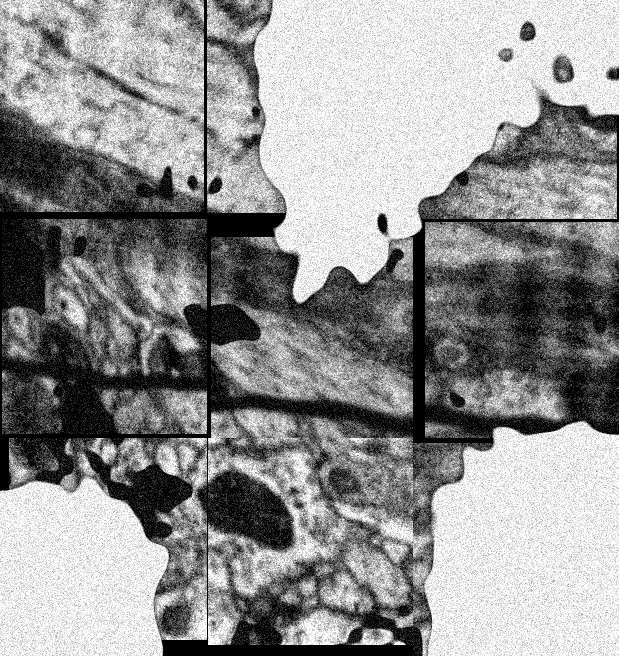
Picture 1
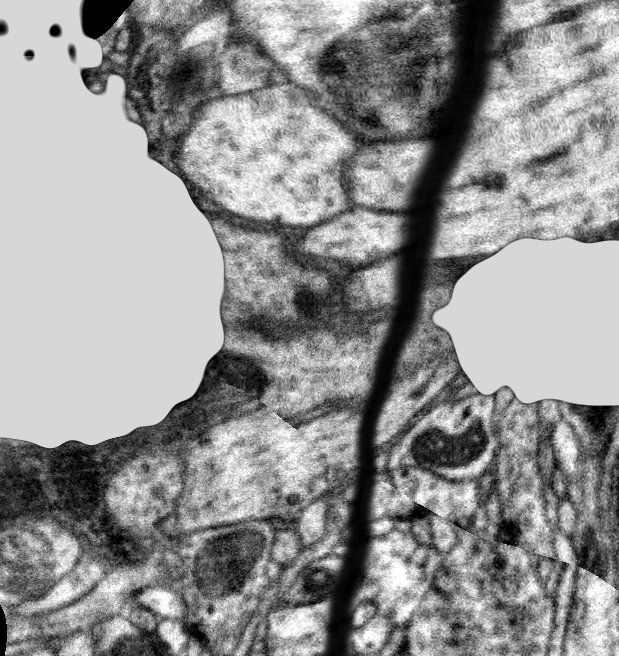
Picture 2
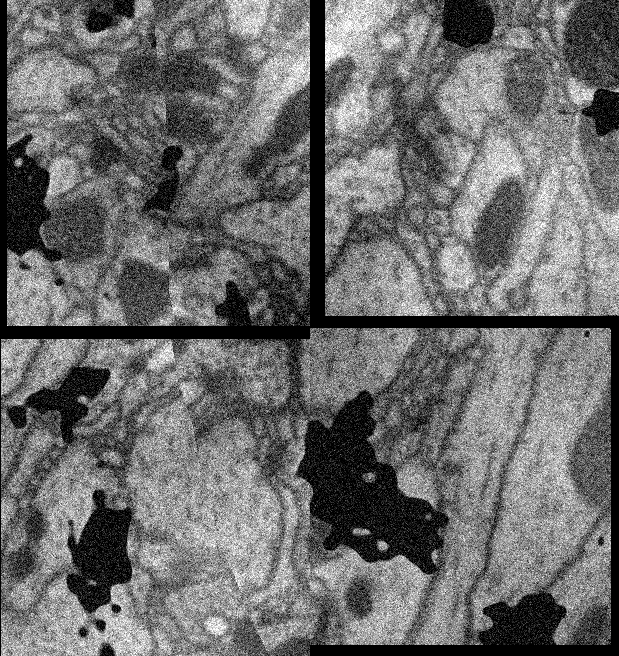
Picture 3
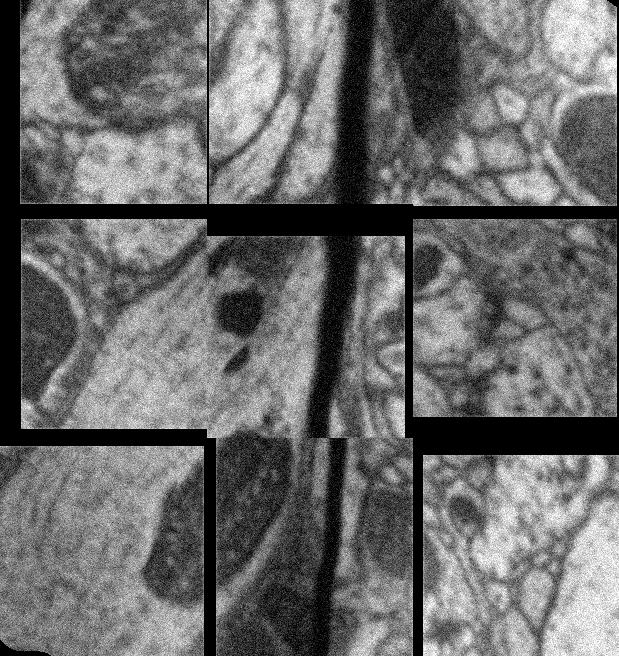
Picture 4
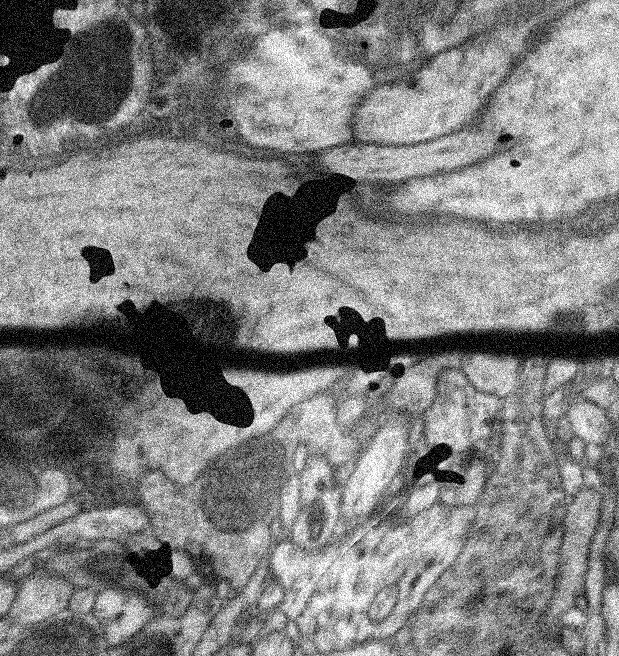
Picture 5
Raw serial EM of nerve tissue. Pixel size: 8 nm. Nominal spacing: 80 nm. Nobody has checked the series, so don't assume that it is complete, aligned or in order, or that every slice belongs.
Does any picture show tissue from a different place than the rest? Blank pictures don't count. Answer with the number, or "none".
3

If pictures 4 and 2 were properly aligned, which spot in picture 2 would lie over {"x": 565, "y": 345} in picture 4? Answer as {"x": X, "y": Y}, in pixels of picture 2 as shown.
{"x": 432, "y": 573}

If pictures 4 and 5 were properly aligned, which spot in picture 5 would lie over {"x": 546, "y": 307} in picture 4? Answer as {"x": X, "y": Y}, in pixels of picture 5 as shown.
{"x": 492, "y": 493}

